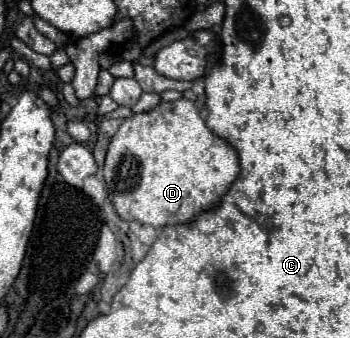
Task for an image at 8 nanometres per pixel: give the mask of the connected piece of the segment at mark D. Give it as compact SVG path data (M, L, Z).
M186 98L160 102L148 112L124 118L110 140L104 162L104 180L108 192L114 192L112 204L118 216L154 228L190 222L198 212L208 210L230 188L238 172L236 150L206 126L194 102Z

